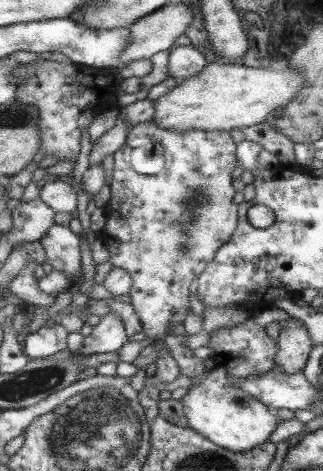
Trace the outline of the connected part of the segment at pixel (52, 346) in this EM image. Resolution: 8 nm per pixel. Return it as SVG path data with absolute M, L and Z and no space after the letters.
M58 321L52 326L45 323L36 332L25 332L21 336L23 350L29 359L47 358L68 348L68 334L68 329L64 329Z

